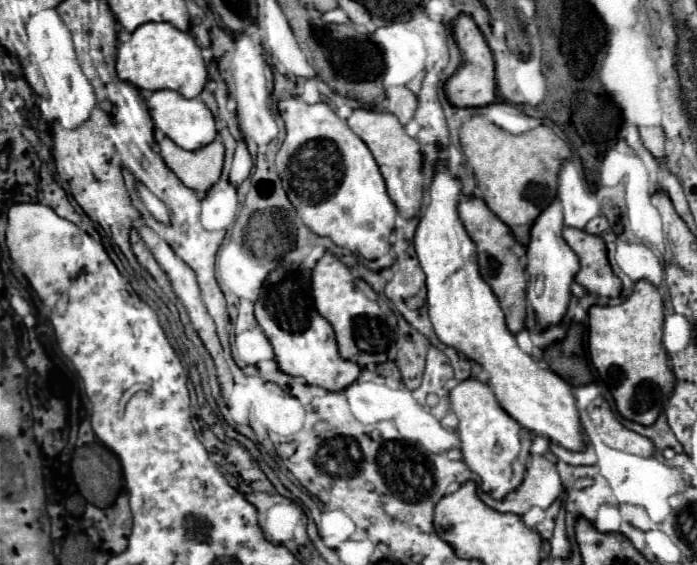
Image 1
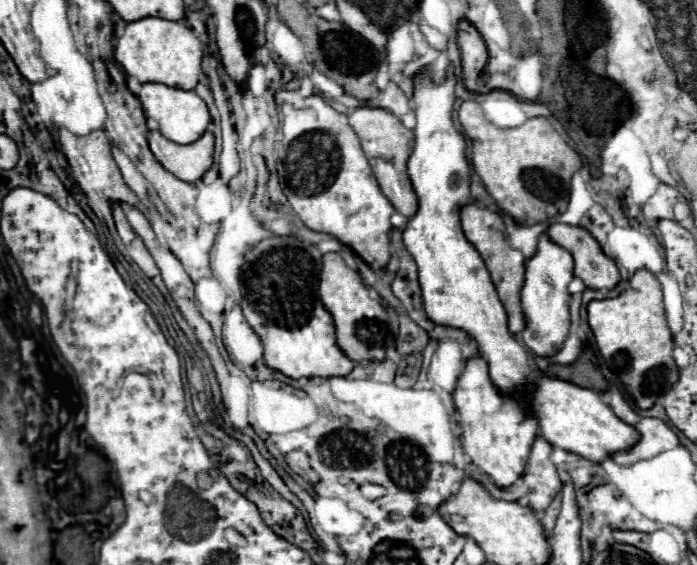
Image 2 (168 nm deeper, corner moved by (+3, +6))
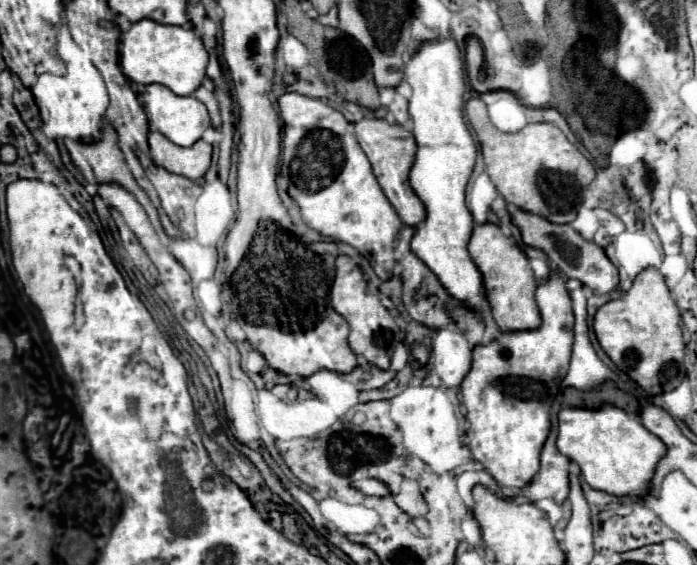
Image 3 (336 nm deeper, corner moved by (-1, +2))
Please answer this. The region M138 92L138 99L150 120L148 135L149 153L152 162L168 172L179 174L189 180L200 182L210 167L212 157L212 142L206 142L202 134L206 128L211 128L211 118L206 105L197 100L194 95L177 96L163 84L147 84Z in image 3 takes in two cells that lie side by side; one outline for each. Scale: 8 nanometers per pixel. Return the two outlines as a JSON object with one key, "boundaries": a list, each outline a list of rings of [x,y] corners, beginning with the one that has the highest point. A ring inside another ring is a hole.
{"boundaries":[[[[156,83],[142,86],[141,90],[144,92],[142,94],[141,91],[138,92],[137,97],[150,120],[150,130],[162,133],[170,142],[182,147],[192,146],[194,142],[205,138],[202,132],[206,128],[210,130],[211,118],[206,105],[197,100],[194,95],[177,96],[163,84]]],[[[150,132],[148,135],[149,153],[152,162],[168,172],[179,174],[189,180],[200,182],[210,167],[212,157],[212,142],[203,138],[192,144],[182,147],[160,132]]]]}

